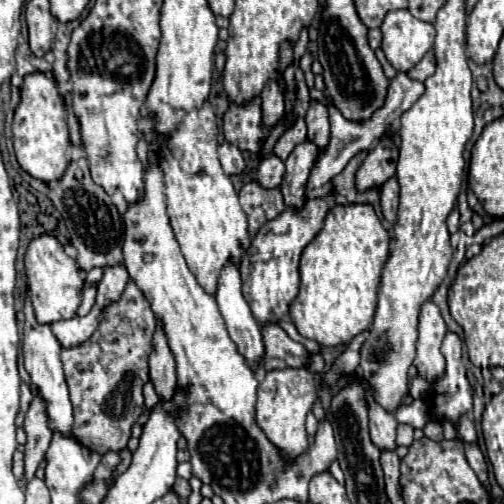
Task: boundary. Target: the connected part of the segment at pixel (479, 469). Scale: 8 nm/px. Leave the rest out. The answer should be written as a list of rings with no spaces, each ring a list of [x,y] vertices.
[[[465,444],[465,456],[467,456],[467,462],[469,466],[475,470],[475,474],[479,476],[479,480],[483,484],[487,484],[487,466],[485,466],[485,458],[479,450],[477,444]]]

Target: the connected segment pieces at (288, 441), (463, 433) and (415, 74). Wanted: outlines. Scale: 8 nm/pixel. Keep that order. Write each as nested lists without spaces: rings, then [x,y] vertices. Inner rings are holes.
[[[287,368],[287,370],[271,370],[265,374],[265,380],[257,388],[257,424],[267,434],[271,444],[279,448],[283,460],[291,462],[295,456],[307,450],[307,432],[305,432],[305,416],[317,400],[315,380],[305,368]]]
[[[461,416],[459,418],[459,438],[463,442],[477,442],[477,434],[475,434],[475,426],[473,420],[469,416]]]
[[[431,50],[431,52],[427,52],[427,54],[423,56],[423,60],[421,60],[415,68],[411,68],[407,74],[409,74],[411,78],[423,82],[423,80],[427,80],[433,72],[435,72],[435,52]]]

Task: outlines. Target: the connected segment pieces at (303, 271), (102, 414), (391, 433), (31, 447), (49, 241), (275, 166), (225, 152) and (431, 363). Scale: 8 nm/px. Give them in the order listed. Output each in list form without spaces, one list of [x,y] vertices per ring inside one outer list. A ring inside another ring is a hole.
[[[337,204],[327,212],[323,228],[305,246],[301,254],[299,296],[289,308],[289,316],[301,336],[317,340],[321,346],[339,346],[339,344],[349,344],[353,336],[369,328],[377,308],[381,270],[389,258],[389,242],[391,242],[389,232],[381,226],[377,214],[367,204],[347,204],[347,206]]]
[[[133,280],[127,282],[123,296],[103,308],[103,318],[93,336],[77,348],[61,352],[65,380],[73,404],[73,436],[85,448],[107,454],[127,448],[131,428],[145,412],[143,386],[149,382],[147,360],[151,354],[151,336],[157,320],[141,290]]]
[[[365,384],[367,388],[367,404],[369,404],[369,430],[371,430],[371,440],[373,444],[379,448],[379,450],[395,450],[397,444],[395,444],[395,430],[397,430],[397,420],[395,420],[395,414],[393,412],[387,412],[383,410],[379,404],[375,404],[373,400],[373,394],[371,394],[371,388]]]
[[[39,396],[33,398],[27,414],[25,414],[25,424],[27,432],[27,444],[25,444],[25,476],[23,484],[27,484],[39,466],[39,462],[45,458],[45,452],[49,448],[53,432],[47,426],[47,414],[45,414],[45,404]]]
[[[43,234],[29,244],[25,252],[25,274],[29,296],[35,308],[35,318],[39,320],[39,324],[53,324],[77,316],[83,278],[79,276],[79,266],[63,252],[63,246],[57,242],[57,238]]]
[[[269,156],[261,160],[257,168],[257,182],[263,184],[263,188],[277,188],[281,184],[285,172],[285,164],[277,156]]]
[[[223,142],[223,144],[219,144],[217,152],[219,152],[219,160],[221,160],[221,166],[223,166],[223,172],[225,172],[227,176],[241,174],[241,172],[245,170],[243,154],[241,154],[241,150],[235,148],[233,144]]]
[[[427,300],[421,306],[419,314],[419,338],[417,338],[417,356],[415,356],[415,368],[421,378],[425,378],[429,384],[435,384],[439,376],[443,374],[445,360],[439,352],[443,336],[447,332],[447,326],[441,318],[439,308]]]

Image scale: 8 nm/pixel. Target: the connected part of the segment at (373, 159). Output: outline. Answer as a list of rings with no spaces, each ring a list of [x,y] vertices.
[[[391,136],[381,138],[377,142],[375,150],[367,154],[365,162],[361,164],[361,168],[357,172],[355,186],[359,188],[359,192],[371,190],[371,188],[381,188],[389,178],[393,178],[395,168],[397,168],[397,156],[399,156],[397,140]]]

